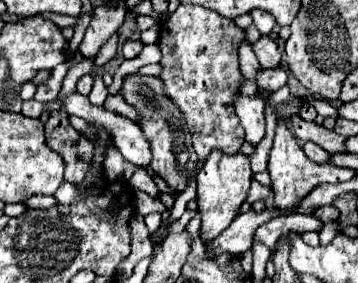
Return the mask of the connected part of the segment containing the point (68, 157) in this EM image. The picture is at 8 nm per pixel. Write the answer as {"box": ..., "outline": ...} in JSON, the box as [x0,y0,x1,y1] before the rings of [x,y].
{"box":[45,111,93,183],"outline":[[[55,111],[55,115],[49,115],[49,121],[45,123],[45,143],[51,147],[51,151],[63,157],[63,179],[69,183],[81,183],[81,179],[85,179],[87,175],[87,167],[91,165],[93,143],[89,139],[83,139],[69,125],[67,117],[69,115],[63,115],[63,111]]]}

